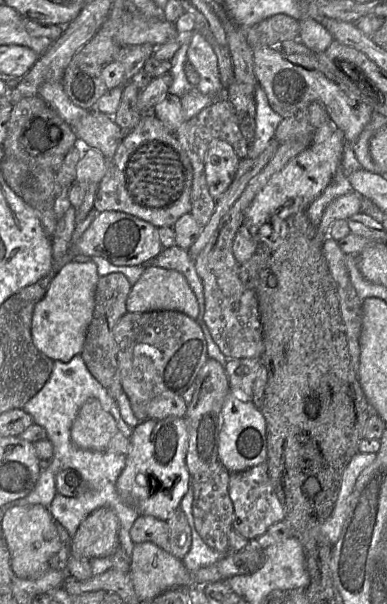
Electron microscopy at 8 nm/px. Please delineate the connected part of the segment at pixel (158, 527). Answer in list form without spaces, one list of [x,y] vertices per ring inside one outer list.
[[[180,508],[166,520],[140,515],[131,527],[130,536],[134,544],[152,542],[180,560],[191,546],[191,529]]]

